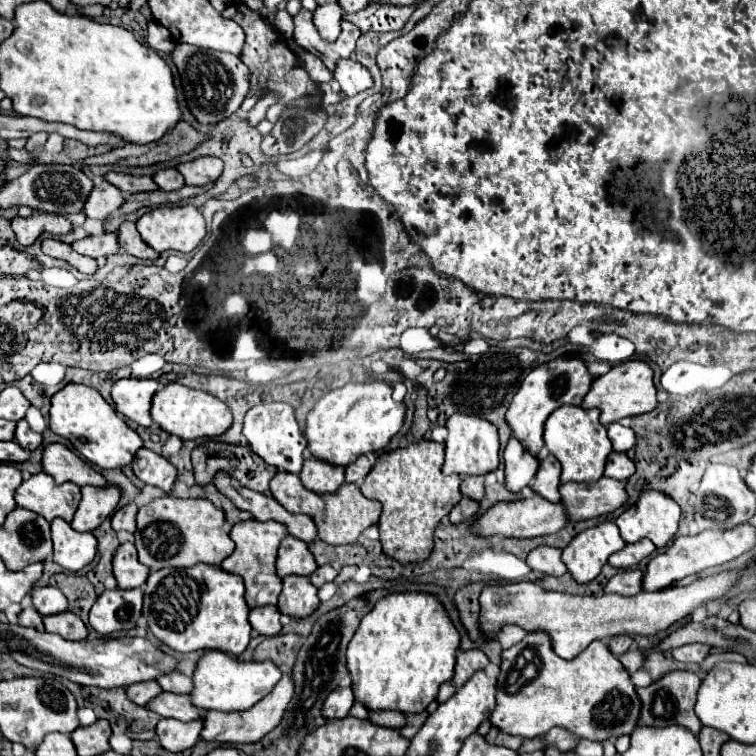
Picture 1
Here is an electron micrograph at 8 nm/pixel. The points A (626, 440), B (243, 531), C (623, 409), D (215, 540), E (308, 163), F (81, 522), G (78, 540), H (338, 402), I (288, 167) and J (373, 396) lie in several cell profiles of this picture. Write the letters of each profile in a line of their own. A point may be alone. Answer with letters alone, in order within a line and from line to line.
A
B
C
D
E I
F
G
H J

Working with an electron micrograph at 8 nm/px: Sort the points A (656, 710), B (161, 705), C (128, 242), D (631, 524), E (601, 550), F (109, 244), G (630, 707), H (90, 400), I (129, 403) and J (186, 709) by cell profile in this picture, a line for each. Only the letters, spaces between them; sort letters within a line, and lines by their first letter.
A
B J
C
D
E
F
G
H
I

